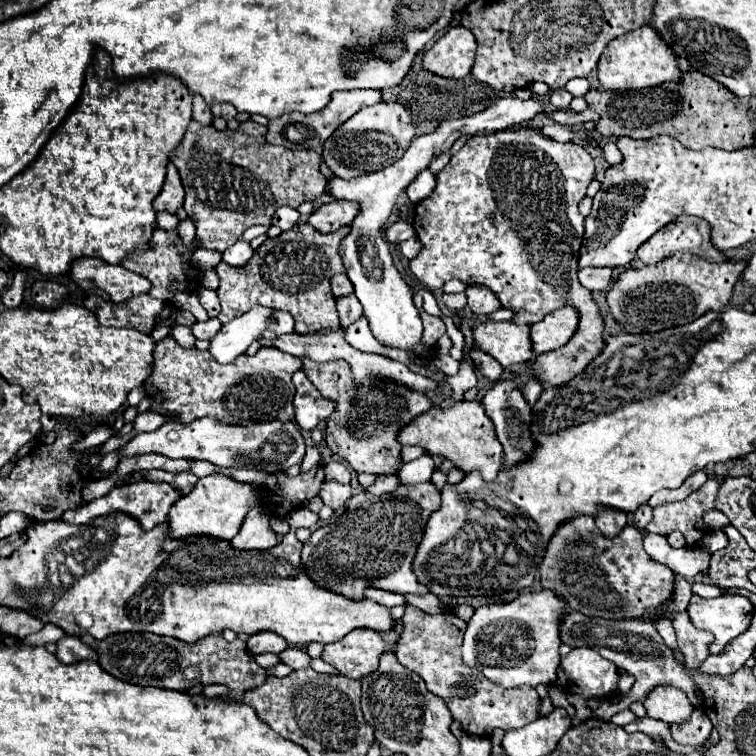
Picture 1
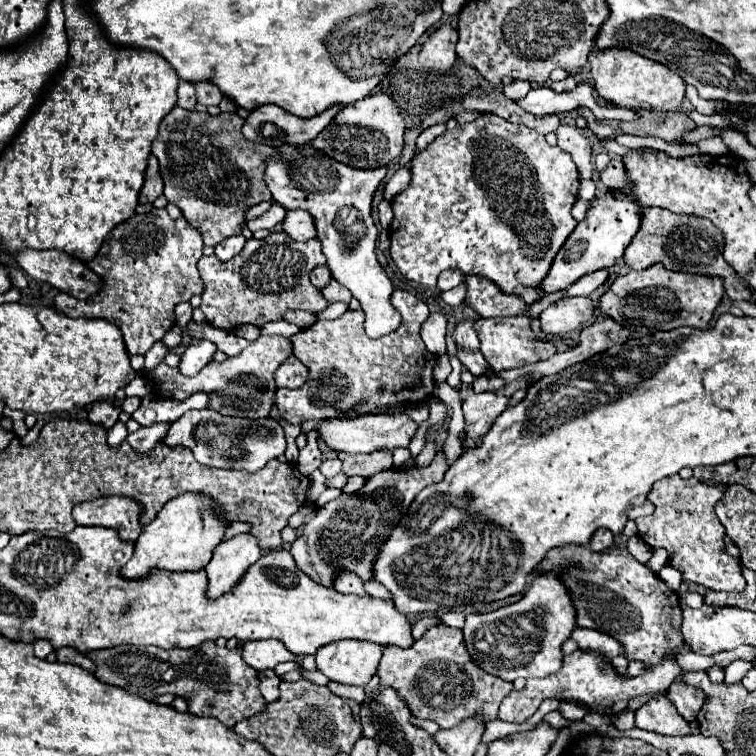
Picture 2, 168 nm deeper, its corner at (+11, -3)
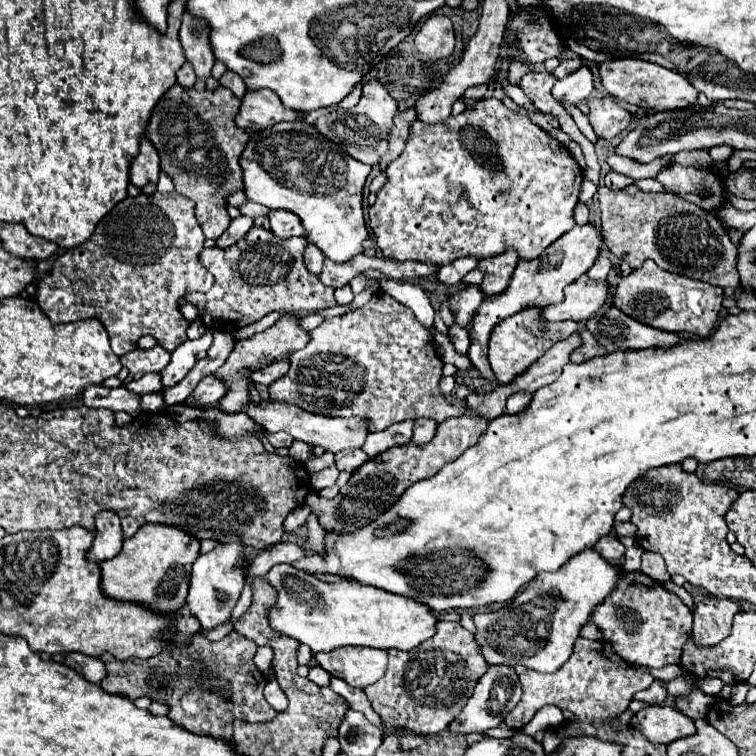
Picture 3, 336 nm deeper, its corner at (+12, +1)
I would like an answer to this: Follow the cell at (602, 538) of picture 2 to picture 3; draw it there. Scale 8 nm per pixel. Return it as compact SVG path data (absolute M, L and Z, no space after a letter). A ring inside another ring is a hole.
M602 537L596 545L594 545L594 549L606 559L606 561L610 561L610 563L618 563L620 561L620 557L624 555L624 545L616 539L616 537Z

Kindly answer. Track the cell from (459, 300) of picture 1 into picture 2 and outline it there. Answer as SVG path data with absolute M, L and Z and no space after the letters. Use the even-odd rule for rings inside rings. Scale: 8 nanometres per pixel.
M461 283L461 285L457 285L457 287L453 287L453 289L445 291L445 293L441 293L439 297L447 305L451 305L451 307L459 307L463 303L463 297L465 297L465 283Z

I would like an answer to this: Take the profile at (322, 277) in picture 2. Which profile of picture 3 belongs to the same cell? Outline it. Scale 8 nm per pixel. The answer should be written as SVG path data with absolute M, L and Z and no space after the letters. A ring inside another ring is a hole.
M308 243L306 251L304 251L304 263L312 273L320 273L322 271L322 263L324 263L324 253L320 253L320 249L316 249L316 245Z

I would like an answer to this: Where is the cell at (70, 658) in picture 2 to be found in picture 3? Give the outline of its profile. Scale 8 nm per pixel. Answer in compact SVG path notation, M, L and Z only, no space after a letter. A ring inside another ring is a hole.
M68 653L66 661L64 661L70 669L78 671L82 677L86 677L90 683L100 683L106 677L106 667L100 659L94 657L86 657L82 653Z

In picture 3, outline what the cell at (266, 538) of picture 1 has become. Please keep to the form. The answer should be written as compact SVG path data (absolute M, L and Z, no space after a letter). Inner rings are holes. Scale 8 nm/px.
M238 541L238 543L216 545L210 553L200 555L196 559L190 575L190 591L188 591L186 605L190 615L200 621L202 629L214 629L230 621L232 609L244 589L244 575L242 575L244 557L246 557L246 547Z

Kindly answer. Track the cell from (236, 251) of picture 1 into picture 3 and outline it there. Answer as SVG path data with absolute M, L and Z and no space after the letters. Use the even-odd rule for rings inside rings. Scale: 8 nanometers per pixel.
M240 215L240 217L232 219L232 223L228 225L228 229L218 237L216 245L222 247L222 249L234 245L238 239L242 239L242 237L248 233L248 229L250 229L252 225L254 225L254 219L252 219L252 217L244 217L244 215Z

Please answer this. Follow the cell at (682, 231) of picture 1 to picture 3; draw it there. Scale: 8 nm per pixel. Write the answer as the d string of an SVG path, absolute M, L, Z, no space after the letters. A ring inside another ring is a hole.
M636 185L622 191L600 187L598 201L604 243L632 269L638 269L646 259L652 259L658 267L690 279L718 287L740 287L736 245L712 213L704 213L698 205L692 205L682 197L672 197L672 193L646 193Z

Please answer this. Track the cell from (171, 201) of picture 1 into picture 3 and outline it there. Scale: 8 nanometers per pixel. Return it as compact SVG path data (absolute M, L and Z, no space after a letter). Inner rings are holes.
M142 137L140 139L140 151L132 159L132 165L130 165L130 183L134 183L136 187L144 187L150 181L156 183L158 181L158 173L160 173L158 151L152 145L152 141Z

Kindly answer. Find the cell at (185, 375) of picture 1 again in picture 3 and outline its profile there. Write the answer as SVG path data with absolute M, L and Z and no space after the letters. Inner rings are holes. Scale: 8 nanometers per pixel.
M284 313L272 327L268 327L266 331L262 333L256 333L254 337L246 339L246 341L238 341L234 351L230 353L230 357L226 359L226 363L216 371L216 377L220 377L226 387L228 387L228 393L220 399L220 405L228 411L228 413L238 413L244 409L244 405L248 405L250 401L250 395L248 395L248 379L252 375L252 371L260 369L260 367L266 367L274 361L280 361L280 359L288 359L294 351L300 351L308 345L310 341L310 335L308 331L304 331L300 327L300 317L296 315L290 315L290 313Z

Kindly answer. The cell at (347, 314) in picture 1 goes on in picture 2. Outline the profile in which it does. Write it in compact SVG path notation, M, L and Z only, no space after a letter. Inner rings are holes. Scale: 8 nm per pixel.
M331 279L331 283L321 291L323 297L329 301L329 303L335 303L335 301L341 301L341 303L349 303L351 301L351 293L339 285L335 279Z

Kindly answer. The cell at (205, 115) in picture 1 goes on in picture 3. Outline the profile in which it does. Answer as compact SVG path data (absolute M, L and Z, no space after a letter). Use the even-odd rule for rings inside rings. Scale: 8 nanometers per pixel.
M186 61L186 63L180 67L180 71L176 73L176 77L178 77L178 81L180 81L180 85L182 85L182 87L186 87L186 89L194 87L196 75L194 75L194 69L192 69L192 65L188 65L188 61Z

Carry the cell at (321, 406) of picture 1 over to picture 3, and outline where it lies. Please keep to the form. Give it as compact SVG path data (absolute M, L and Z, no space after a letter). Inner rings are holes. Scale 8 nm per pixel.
M378 291L362 309L324 319L320 327L310 331L310 343L290 357L288 373L268 385L268 391L274 401L294 403L318 415L366 419L368 431L382 431L392 423L420 417L442 423L448 417L466 415L466 407L450 405L440 393L438 381L442 377L442 367L444 363L436 353L430 331L418 323L412 309L398 303L388 293Z

